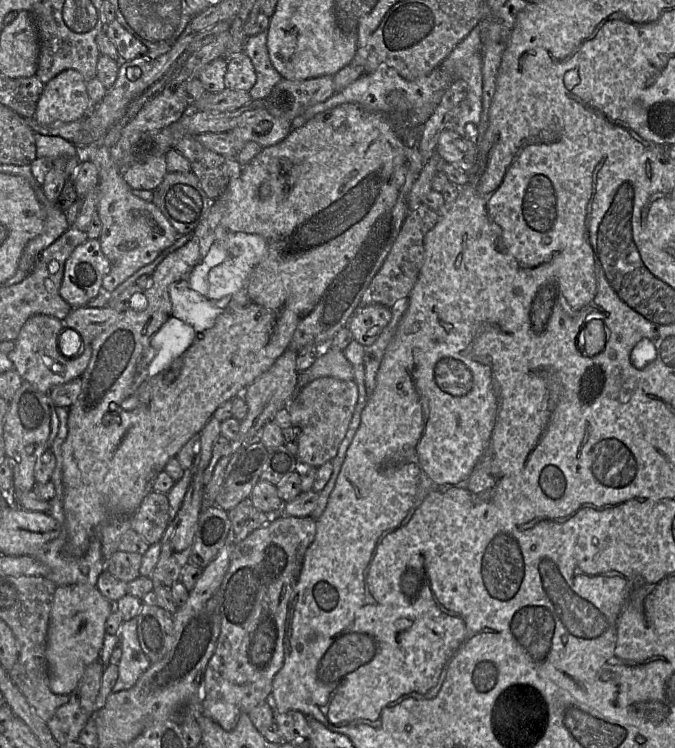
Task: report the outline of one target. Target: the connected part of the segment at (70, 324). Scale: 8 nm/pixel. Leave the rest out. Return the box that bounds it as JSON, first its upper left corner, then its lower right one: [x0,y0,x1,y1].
[64,306,120,346]

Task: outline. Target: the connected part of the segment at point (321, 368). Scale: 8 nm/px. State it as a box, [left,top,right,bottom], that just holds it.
[298,345,353,391]

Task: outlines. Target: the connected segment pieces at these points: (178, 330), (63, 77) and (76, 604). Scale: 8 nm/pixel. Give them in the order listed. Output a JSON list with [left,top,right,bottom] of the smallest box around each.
[[149,317,195,378],[34,69,91,125],[46,584,115,695]]

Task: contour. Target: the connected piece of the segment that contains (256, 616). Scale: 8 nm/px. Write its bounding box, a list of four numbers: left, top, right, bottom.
[201,515,316,731]

